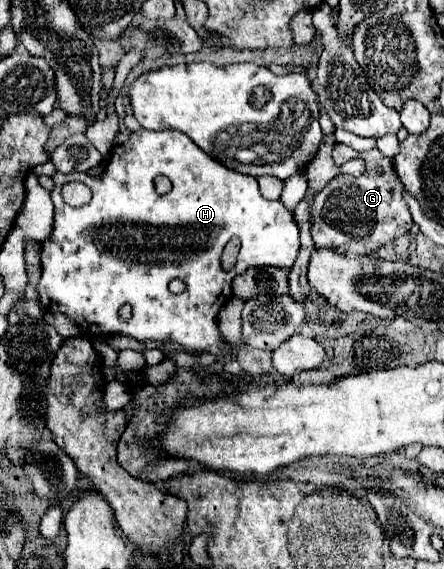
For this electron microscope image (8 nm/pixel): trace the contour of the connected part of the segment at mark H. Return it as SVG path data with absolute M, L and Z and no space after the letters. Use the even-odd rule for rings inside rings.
M140 129L132 133L128 141L114 147L114 157L102 177L92 179L86 173L56 173L54 183L54 229L52 237L42 241L42 277L36 291L40 295L40 305L46 311L70 317L86 337L120 333L134 337L140 343L170 339L184 345L188 351L208 351L216 355L224 341L218 329L218 311L232 295L232 279L250 267L274 265L290 269L300 249L298 227L280 201L264 199L258 191L258 181L252 175L242 175L220 165L180 131ZM156 175L170 177L172 189L166 195L154 191ZM68 181L84 181L92 189L90 205L70 207L64 203L60 191ZM232 237L238 237L242 245L236 265L230 271L224 271L220 257L224 245ZM176 277L186 283L182 295L168 291L168 283ZM124 303L132 305L132 317L128 321L120 321L118 317L118 309Z

